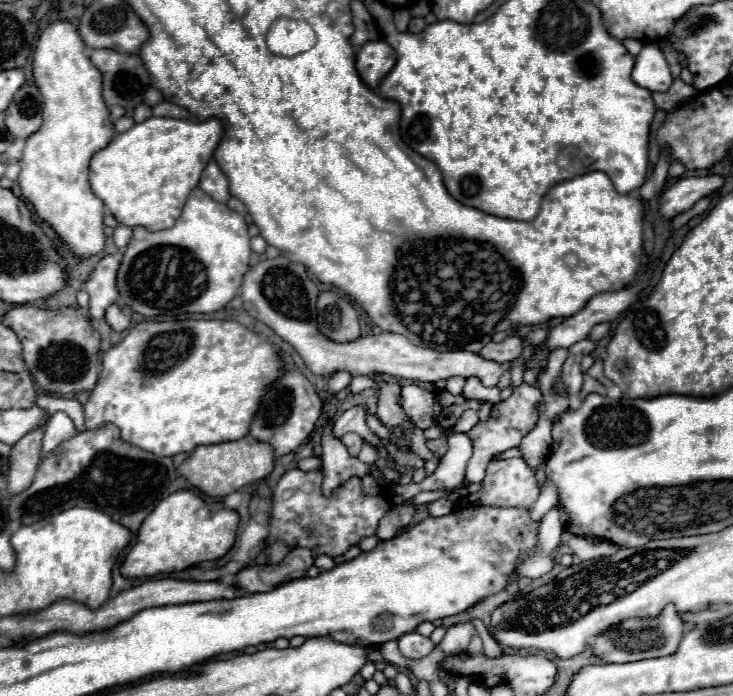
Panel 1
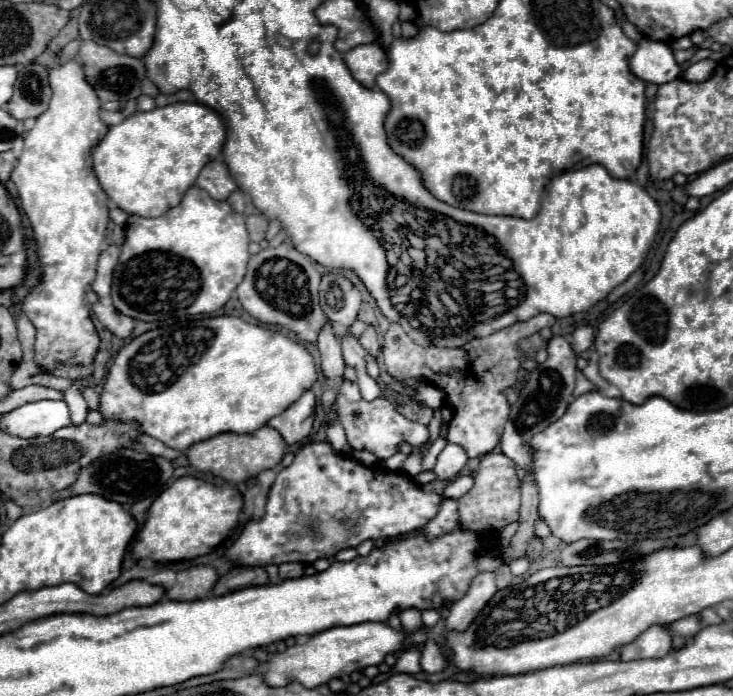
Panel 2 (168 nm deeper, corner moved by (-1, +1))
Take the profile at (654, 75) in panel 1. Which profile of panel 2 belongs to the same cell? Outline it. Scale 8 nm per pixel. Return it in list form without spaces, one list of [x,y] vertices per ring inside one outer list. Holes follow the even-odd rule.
[[[647,37],[639,41],[639,49],[629,59],[629,67],[639,79],[655,85],[669,83],[683,73],[681,65],[675,61],[669,43]]]

